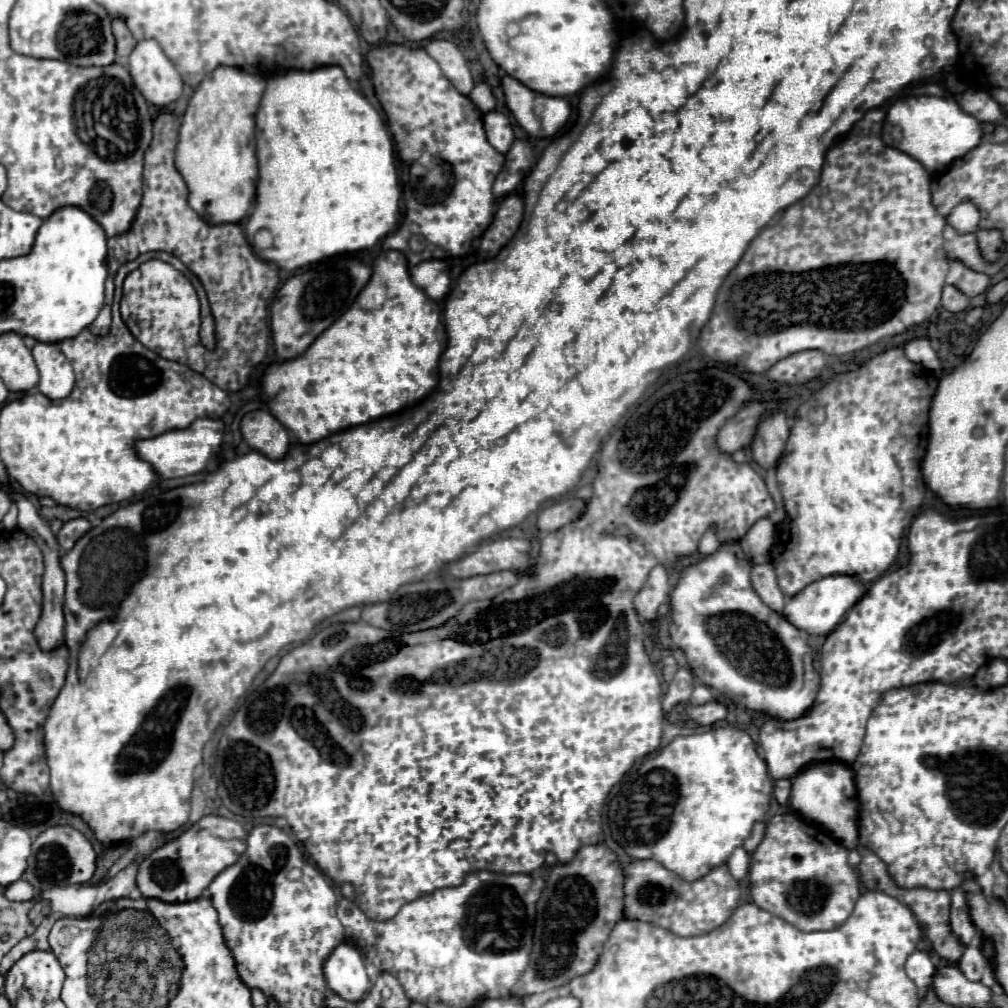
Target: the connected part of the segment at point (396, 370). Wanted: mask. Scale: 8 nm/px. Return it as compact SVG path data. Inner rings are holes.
M382 251L374 261L372 279L360 291L344 317L332 323L312 343L312 349L308 349L304 357L268 367L260 385L260 393L262 399L266 397L272 415L288 431L292 431L294 439L310 445L332 433L384 419L420 403L438 385L438 361L446 345L448 335L442 323L440 305L412 283L406 257L400 251Z

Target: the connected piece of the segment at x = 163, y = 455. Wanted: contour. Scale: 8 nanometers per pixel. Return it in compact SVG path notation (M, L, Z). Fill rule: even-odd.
M196 419L184 431L168 431L160 437L138 441L136 451L144 461L152 463L152 467L162 479L172 479L206 471L210 461L218 459L222 443L224 443L224 423L220 419Z

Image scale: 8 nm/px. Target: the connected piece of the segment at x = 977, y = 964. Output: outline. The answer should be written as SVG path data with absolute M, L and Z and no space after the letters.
M968 945L962 959L958 961L958 967L962 969L962 973L970 979L970 981L980 981L982 973L984 973L984 961L980 961L980 949Z

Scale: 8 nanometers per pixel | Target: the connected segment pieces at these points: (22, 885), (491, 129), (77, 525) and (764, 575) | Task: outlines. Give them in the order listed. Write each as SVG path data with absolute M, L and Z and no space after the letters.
M20 879L20 881L16 881L16 885L6 887L6 897L10 901L32 901L36 897L36 891L28 881Z
M490 111L484 115L484 130L490 145L498 153L506 153L514 141L510 119L504 113Z
M72 519L72 521L68 521L68 523L64 523L64 527L60 529L60 533L58 533L58 543L60 543L60 547L62 549L72 549L74 545L76 545L76 541L86 533L86 531L90 531L90 521L88 519Z
M762 563L762 565L754 565L752 567L752 587L756 589L756 593L760 595L760 599L770 607L770 609L776 609L776 611L782 611L784 605L786 605L786 599L778 587L778 581L776 581L776 573L774 573L774 567L770 563Z

